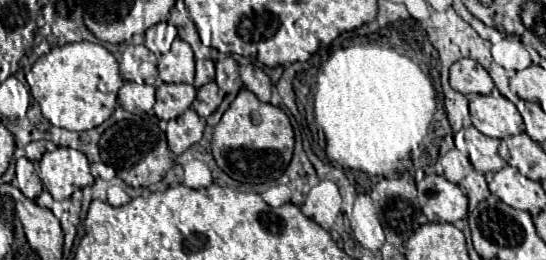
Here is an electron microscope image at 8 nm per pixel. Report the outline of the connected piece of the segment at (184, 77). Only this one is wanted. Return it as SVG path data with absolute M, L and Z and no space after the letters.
M176 38L168 54L158 60L158 72L162 82L194 82L194 54L188 42Z

